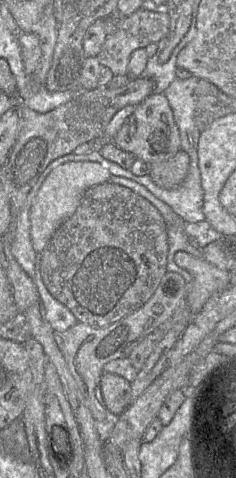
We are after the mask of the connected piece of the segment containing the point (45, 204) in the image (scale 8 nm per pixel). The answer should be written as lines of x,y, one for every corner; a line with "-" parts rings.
66,162
55,168
38,191
30,213
33,249
41,254
59,226
71,217
89,188
109,182
112,174
98,162

